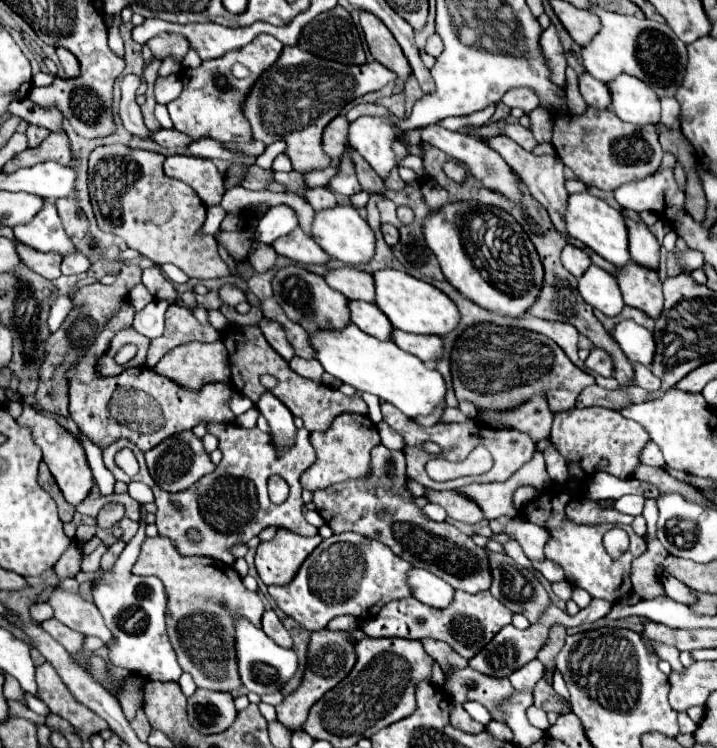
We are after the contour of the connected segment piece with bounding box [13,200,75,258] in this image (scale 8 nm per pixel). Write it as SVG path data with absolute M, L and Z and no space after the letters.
M49 200L47 206L31 220L31 226L17 226L13 230L15 230L15 240L33 250L55 252L61 258L75 252L75 246L65 234L55 206Z

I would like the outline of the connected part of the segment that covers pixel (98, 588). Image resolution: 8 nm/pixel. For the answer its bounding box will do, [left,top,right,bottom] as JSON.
[93,504,183,682]

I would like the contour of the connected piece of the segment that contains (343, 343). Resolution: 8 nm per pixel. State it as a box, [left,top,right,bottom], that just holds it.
[309,324,447,416]

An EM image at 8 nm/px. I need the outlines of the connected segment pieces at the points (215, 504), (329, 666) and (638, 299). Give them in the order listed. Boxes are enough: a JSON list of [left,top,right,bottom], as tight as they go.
[[103,422,317,566],[277,628,365,732],[617,262,663,320]]

